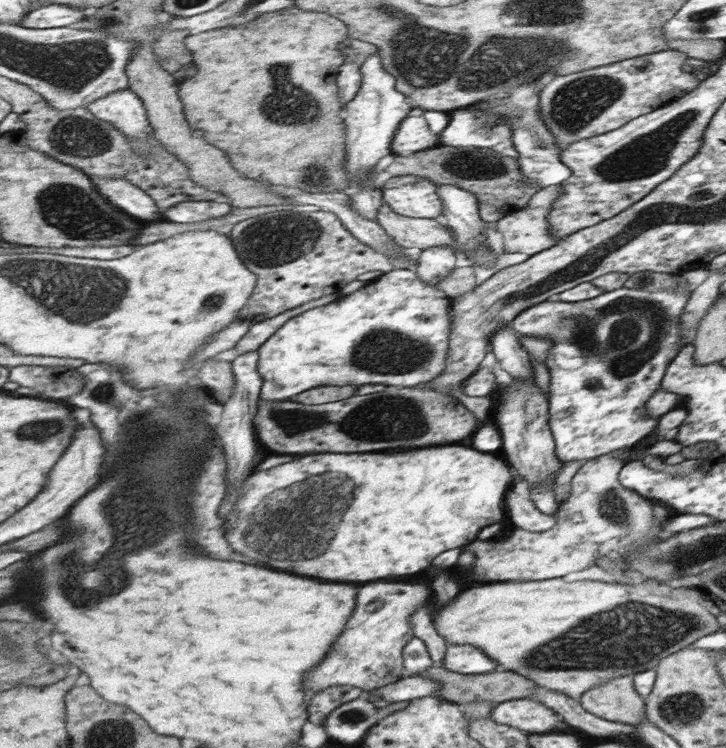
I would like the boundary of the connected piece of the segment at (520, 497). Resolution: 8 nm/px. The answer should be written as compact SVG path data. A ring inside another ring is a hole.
M519 482L511 486L506 502L509 502L510 518L515 528L541 533L556 526L554 515L544 514L534 506L526 484Z

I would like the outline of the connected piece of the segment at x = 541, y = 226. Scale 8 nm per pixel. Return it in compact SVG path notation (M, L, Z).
M552 185L536 191L530 199L530 203L524 208L505 214L497 221L496 229L502 233L504 249L506 252L524 252L528 256L542 252L546 248L551 247L562 238L554 238L550 234L550 224L548 224L548 211L554 203L554 199L558 199L562 195L561 185Z

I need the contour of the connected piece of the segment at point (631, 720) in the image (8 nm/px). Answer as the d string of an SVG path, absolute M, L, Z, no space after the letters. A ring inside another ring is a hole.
M633 675L614 677L594 686L580 700L582 708L590 714L610 722L635 725L640 723L644 700L632 686Z

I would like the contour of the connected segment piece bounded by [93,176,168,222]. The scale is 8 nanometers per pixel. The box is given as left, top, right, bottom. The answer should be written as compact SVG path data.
M94 176L93 184L96 184L98 189L110 201L122 206L125 211L134 214L140 220L142 218L150 220L150 222L164 222L164 220L168 220L166 209L160 208L151 194L148 194L143 188L136 186L130 180Z

